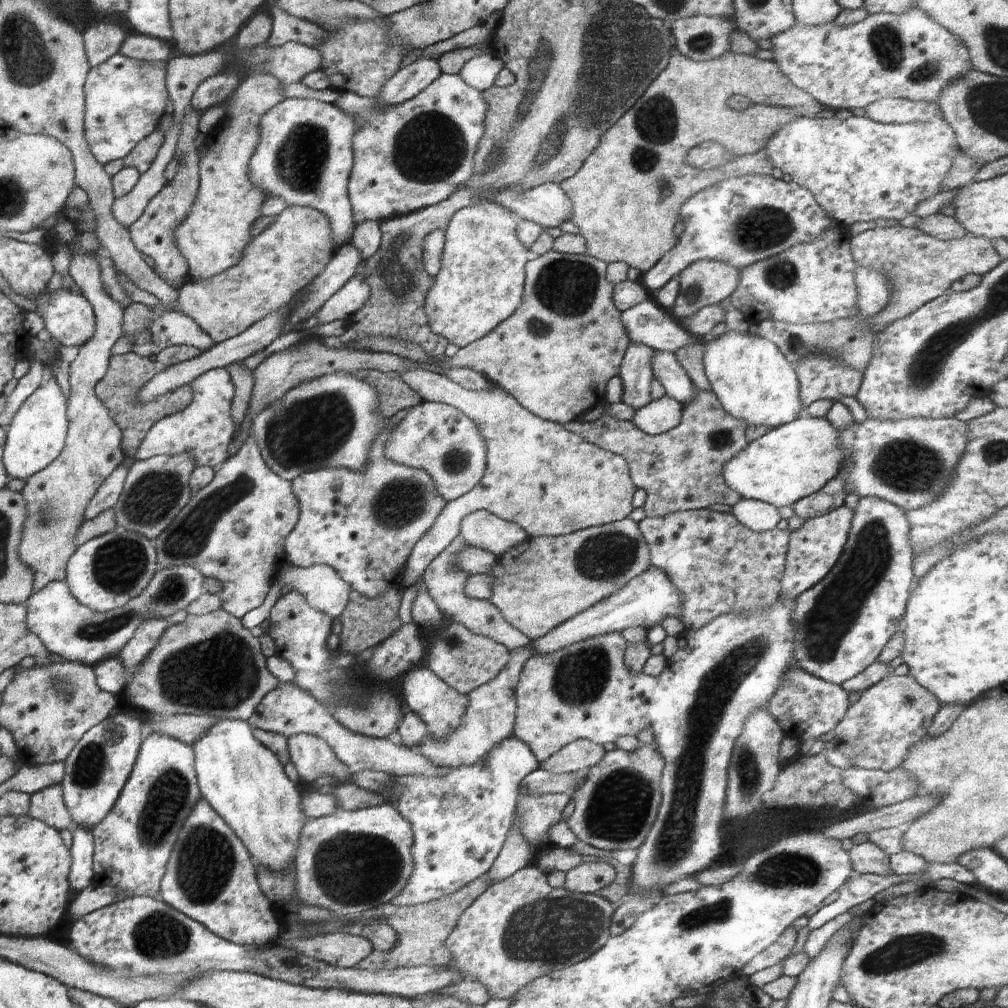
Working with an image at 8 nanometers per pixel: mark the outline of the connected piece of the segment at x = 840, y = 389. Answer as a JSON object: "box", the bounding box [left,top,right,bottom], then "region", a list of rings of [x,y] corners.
{"box":[792,355,863,408],"region":[[[808,355],[806,359],[792,365],[799,382],[799,393],[803,408],[818,399],[834,402],[842,396],[856,396],[860,388],[863,372],[849,367],[836,355]]]}

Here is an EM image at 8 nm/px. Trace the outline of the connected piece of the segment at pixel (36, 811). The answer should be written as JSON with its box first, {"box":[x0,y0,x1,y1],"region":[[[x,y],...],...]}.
{"box":[28,784,73,831],"region":[[[61,784],[46,787],[31,796],[28,814],[38,820],[47,822],[59,831],[73,826],[73,818],[63,799]]]}

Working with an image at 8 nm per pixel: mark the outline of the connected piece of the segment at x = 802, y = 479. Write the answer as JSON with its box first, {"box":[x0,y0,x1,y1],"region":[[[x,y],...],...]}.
{"box":[723,413,845,506],"region":[[[803,413],[791,423],[770,429],[759,439],[753,440],[723,468],[725,483],[736,491],[742,499],[754,499],[774,505],[793,506],[796,501],[818,492],[829,480],[832,480],[841,470],[845,460],[845,452],[841,447],[840,433],[828,422],[826,417],[811,417]]]}

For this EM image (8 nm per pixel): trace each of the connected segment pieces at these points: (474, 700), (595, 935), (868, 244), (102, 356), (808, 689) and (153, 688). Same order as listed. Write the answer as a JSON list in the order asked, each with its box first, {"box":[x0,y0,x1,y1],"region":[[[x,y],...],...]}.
[{"box":[418,644,533,769],"region":[[[529,644],[510,651],[510,658],[504,668],[492,680],[467,694],[469,703],[462,715],[460,726],[455,731],[451,731],[446,737],[435,737],[432,733],[427,733],[424,742],[418,748],[423,756],[432,760],[435,765],[450,769],[470,766],[483,759],[492,747],[512,735],[517,709],[515,690],[524,663],[532,654],[533,649]]]},{"box":[445,865,614,999],"region":[[[531,865],[521,868],[518,872],[512,874],[508,878],[501,881],[494,881],[474,902],[460,915],[454,930],[445,940],[445,949],[449,950],[449,954],[453,956],[450,967],[461,972],[462,976],[467,978],[478,979],[488,989],[492,999],[494,998],[511,998],[519,991],[520,987],[531,983],[535,978],[556,973],[564,967],[572,966],[581,960],[587,959],[591,954],[600,950],[610,938],[609,926],[612,915],[614,914],[612,903],[600,894],[591,895],[588,893],[573,893],[567,891],[564,887],[555,889],[550,887],[547,875],[545,875],[538,867]]]},{"box":[849,225,1003,328],"region":[[[902,225],[861,232],[852,236],[849,247],[858,267],[874,269],[890,281],[888,304],[878,314],[868,318],[868,324],[878,328],[903,318],[923,304],[949,292],[951,284],[964,276],[983,277],[1003,260],[993,244],[984,237],[975,237],[967,232],[961,239],[943,241],[923,230]]]},{"box":[19,249,125,591],"region":[[[71,249],[70,252],[73,258],[68,274],[80,287],[82,296],[95,308],[96,334],[80,346],[78,355],[69,366],[69,428],[65,447],[54,462],[28,478],[21,490],[27,515],[19,544],[19,557],[33,572],[33,587],[36,591],[67,578],[67,564],[78,550],[75,538],[86,521],[86,508],[90,506],[90,500],[98,487],[125,458],[123,432],[95,392],[99,380],[107,374],[112,347],[123,336],[125,310],[115,298],[104,292],[106,285],[102,284],[100,267],[92,252],[79,254]]]},{"box":[768,667,848,756],"region":[[[791,667],[787,670],[785,678],[781,681],[777,691],[771,696],[768,704],[768,711],[770,716],[780,725],[784,737],[797,738],[800,742],[800,755],[810,756],[825,751],[825,742],[820,738],[833,728],[844,718],[848,710],[848,693],[842,688],[842,685],[835,685],[834,683],[826,682],[804,669]]]},{"box":[124,608,278,721],"region":[[[220,608],[218,611],[212,611],[209,613],[204,613],[203,615],[193,615],[188,613],[185,620],[173,624],[168,627],[164,636],[160,638],[156,648],[152,650],[148,660],[139,668],[139,671],[132,673],[127,679],[124,690],[126,698],[137,706],[140,713],[146,715],[159,715],[160,717],[167,717],[168,715],[204,715],[215,719],[236,719],[238,721],[248,721],[251,716],[255,714],[260,706],[260,702],[268,695],[268,693],[274,690],[274,686],[278,684],[278,680],[268,672],[266,668],[266,658],[262,654],[262,648],[260,648],[260,642],[258,638],[254,638],[250,634],[250,630],[246,630],[246,627],[241,623],[239,617],[232,616],[229,612]]]}]

